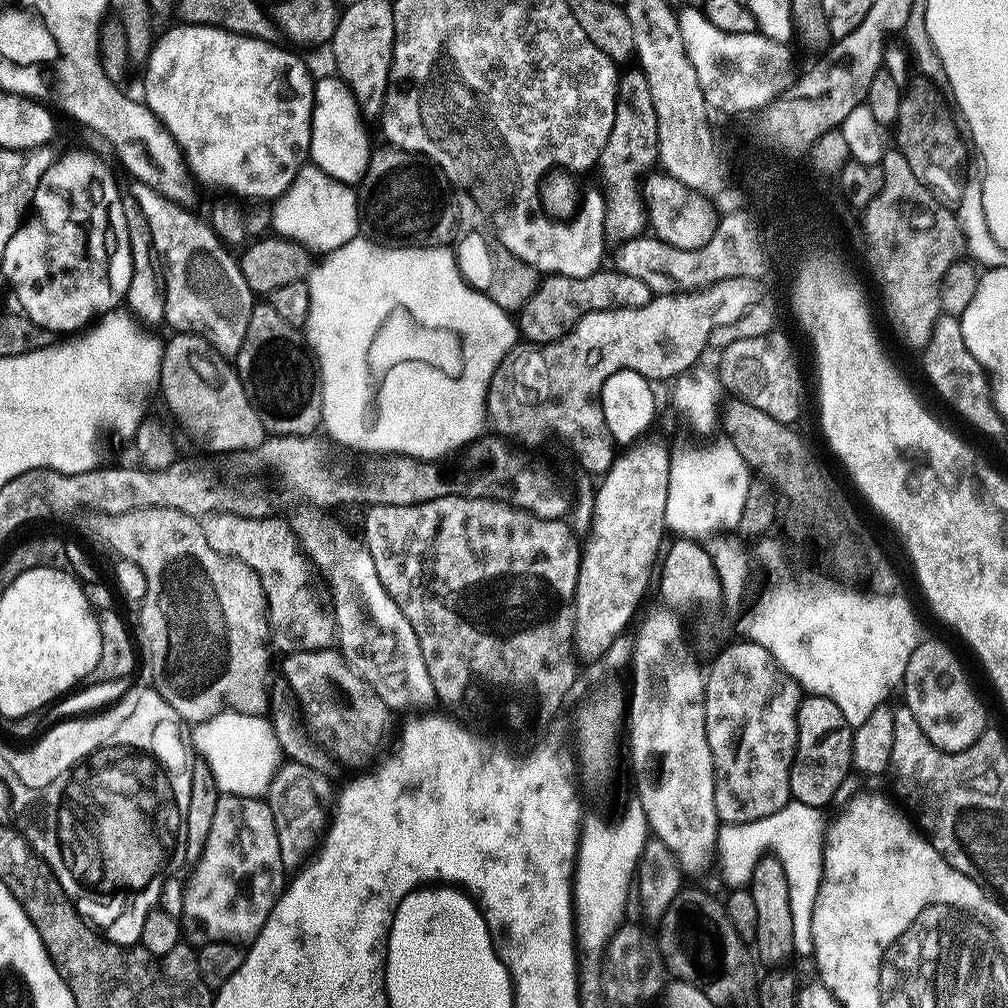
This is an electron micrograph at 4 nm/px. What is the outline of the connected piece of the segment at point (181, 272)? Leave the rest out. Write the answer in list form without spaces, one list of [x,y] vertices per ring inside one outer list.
[[[149,184],[131,185],[131,199],[142,210],[146,226],[150,226],[152,248],[162,269],[164,289],[164,320],[173,324],[176,332],[194,332],[206,337],[225,358],[235,358],[246,330],[254,293],[243,278],[237,257],[216,236],[207,219],[199,220],[183,204],[157,192]]]

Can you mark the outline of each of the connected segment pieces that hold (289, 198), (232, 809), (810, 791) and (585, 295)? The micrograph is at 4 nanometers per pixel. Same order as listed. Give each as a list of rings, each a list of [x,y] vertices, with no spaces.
[[[311,162],[298,170],[294,182],[279,199],[284,203],[284,237],[299,241],[313,253],[333,252],[346,242],[357,239],[361,231],[357,193],[349,185],[325,175]]]
[[[221,795],[218,806],[214,806],[214,823],[210,825],[210,838],[206,838],[206,850],[202,850],[194,872],[196,877],[192,884],[190,880],[184,898],[184,916],[194,914],[197,925],[204,918],[210,930],[232,932],[233,942],[248,942],[257,936],[286,884],[286,866],[278,850],[278,830],[274,830],[274,814],[270,814],[270,806],[255,796]]]
[[[805,695],[796,715],[796,753],[790,766],[791,799],[797,804],[823,809],[840,792],[852,768],[854,728],[828,697]]]
[[[604,271],[591,272],[586,278],[570,278],[569,276],[557,276],[555,274],[545,275],[537,284],[532,297],[525,302],[523,308],[519,309],[519,335],[529,344],[549,344],[565,336],[586,314],[601,312],[602,310],[614,310],[615,308],[641,308],[654,299],[653,289],[646,287],[638,278],[623,276],[618,271]]]

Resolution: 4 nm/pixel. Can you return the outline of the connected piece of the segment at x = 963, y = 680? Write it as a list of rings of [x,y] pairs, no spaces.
[[[921,639],[916,649],[910,654],[906,664],[902,687],[904,686],[903,703],[914,714],[922,734],[935,748],[944,752],[961,752],[979,738],[990,720],[984,713],[984,704],[976,693],[974,685],[968,681],[964,668],[958,657],[952,653],[948,644],[940,640]]]

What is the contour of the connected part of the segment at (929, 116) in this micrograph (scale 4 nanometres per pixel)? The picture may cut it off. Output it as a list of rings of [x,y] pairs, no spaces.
[[[933,86],[930,90],[922,88],[918,94],[908,92],[906,99],[911,102],[912,108],[898,110],[898,118],[894,125],[895,147],[906,158],[906,162],[910,162],[914,178],[918,178],[926,187],[932,189],[941,201],[955,206],[962,198],[966,187],[964,159],[968,156],[969,145],[962,132],[960,137],[960,132],[956,129],[943,98],[940,97],[939,87]]]

